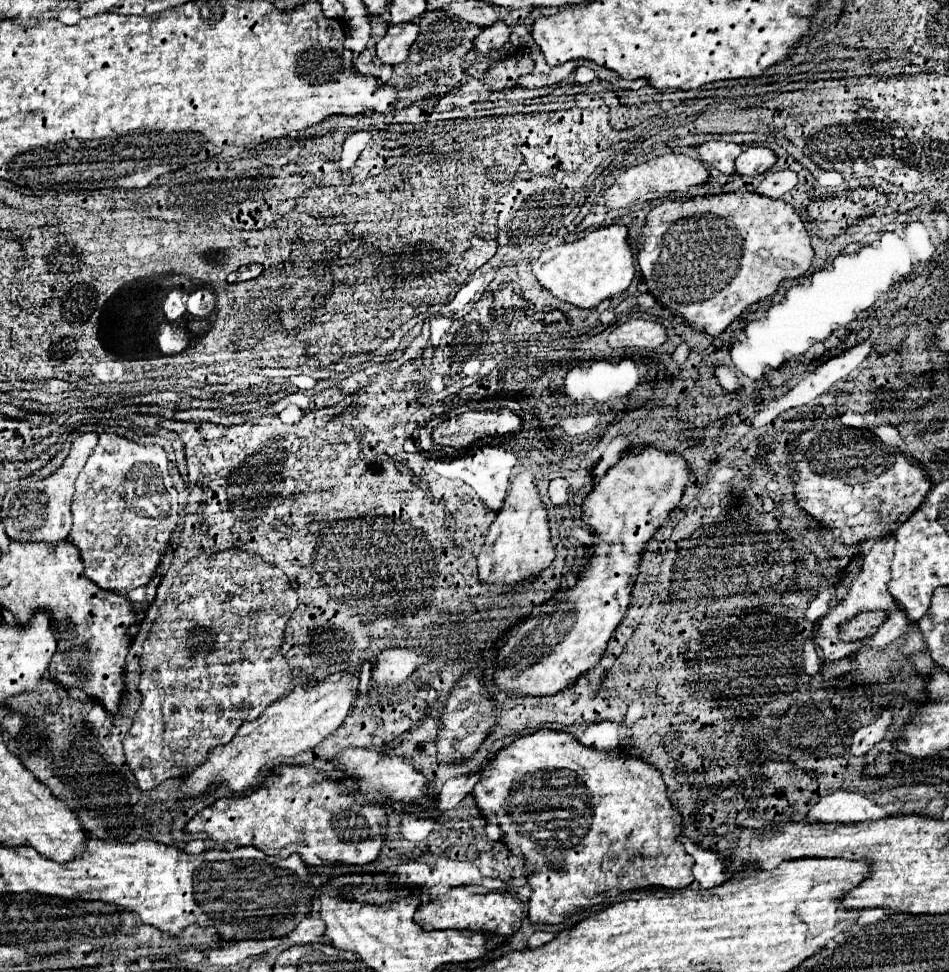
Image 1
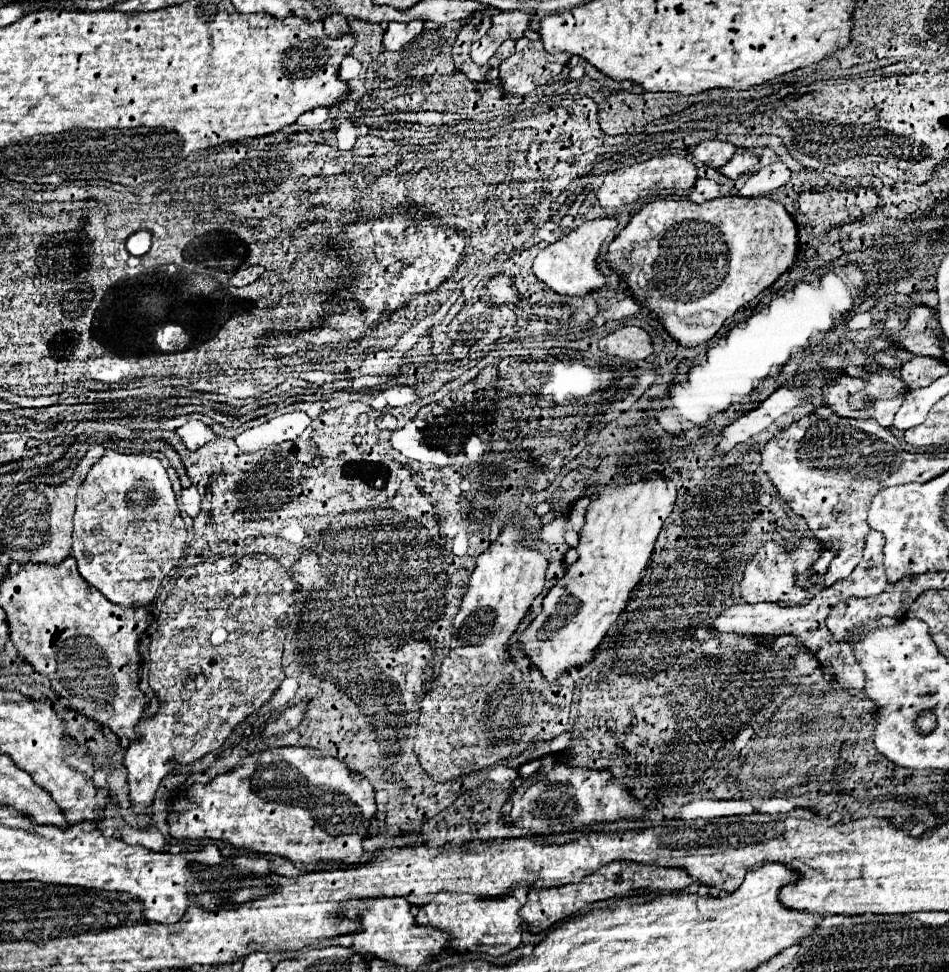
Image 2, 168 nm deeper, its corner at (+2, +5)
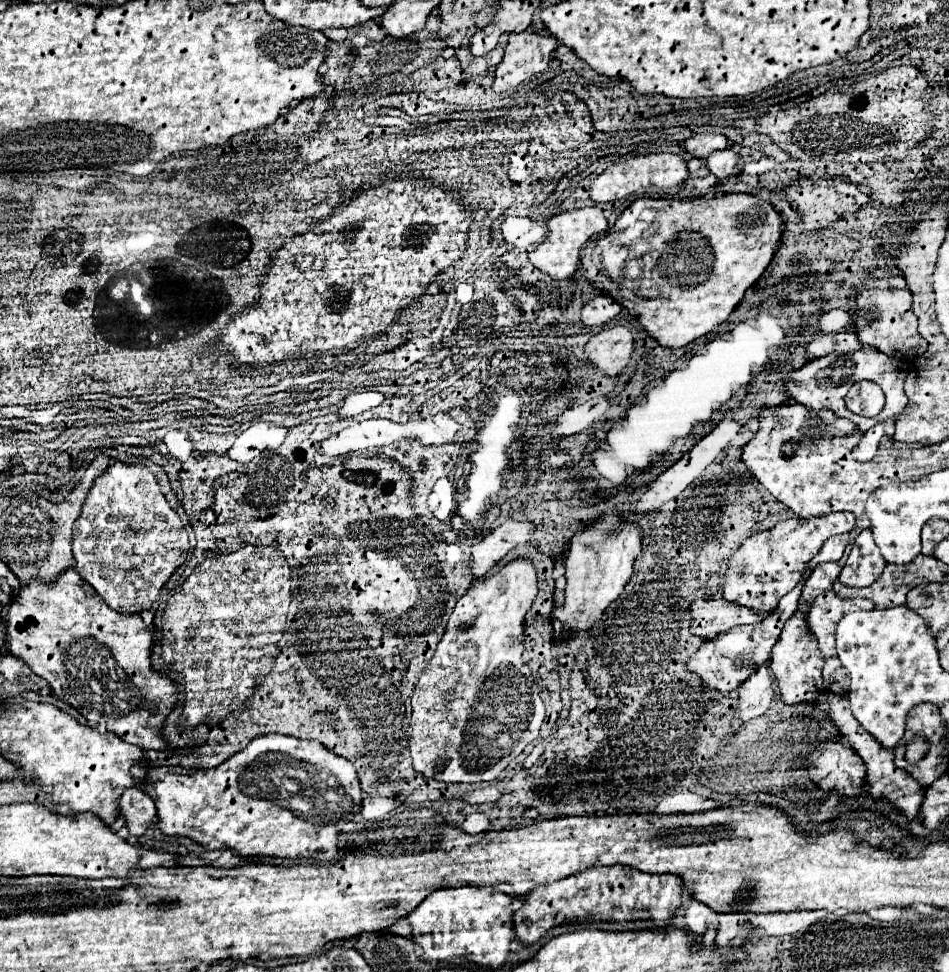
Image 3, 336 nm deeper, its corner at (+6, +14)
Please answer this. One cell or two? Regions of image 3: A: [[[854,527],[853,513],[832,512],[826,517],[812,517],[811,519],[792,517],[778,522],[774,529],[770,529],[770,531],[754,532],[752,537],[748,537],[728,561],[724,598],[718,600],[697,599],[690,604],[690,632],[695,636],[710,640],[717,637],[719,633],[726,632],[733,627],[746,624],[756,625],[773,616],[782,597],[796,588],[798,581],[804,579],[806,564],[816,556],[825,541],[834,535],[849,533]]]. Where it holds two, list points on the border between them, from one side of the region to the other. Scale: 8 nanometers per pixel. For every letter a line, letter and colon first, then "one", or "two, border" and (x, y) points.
A: two, border (723, 599), (726, 598), (743, 606), (759, 609), (776, 608)

